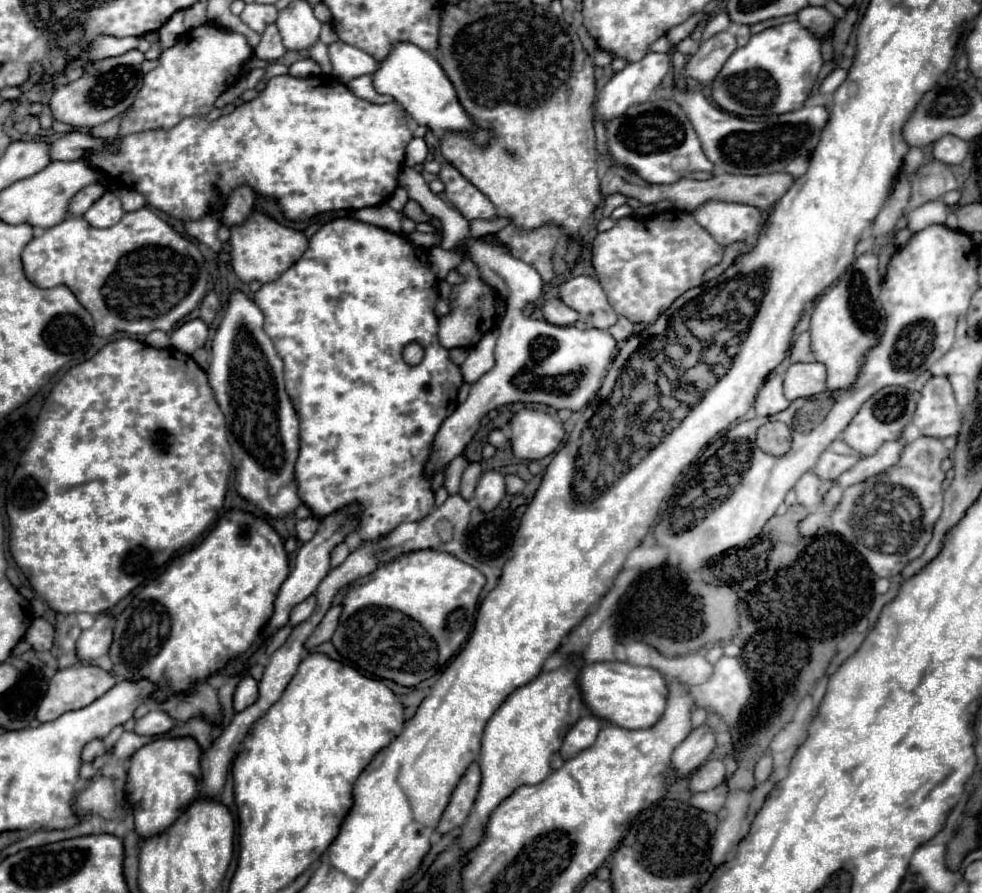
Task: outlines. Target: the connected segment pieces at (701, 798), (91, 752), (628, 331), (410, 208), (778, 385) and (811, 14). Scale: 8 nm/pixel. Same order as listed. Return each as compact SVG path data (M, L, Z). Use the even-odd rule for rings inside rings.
M721 784L709 792L701 792L701 794L691 794L689 798L689 804L691 806L697 806L699 810L705 810L705 812L719 812L725 804L725 798L727 798L727 786Z
M91 740L85 744L83 752L81 752L81 760L83 762L93 762L97 756L103 756L105 754L105 748L103 748L103 742L101 740Z
M621 316L619 322L609 328L609 334L611 334L617 342L623 342L623 340L627 340L629 336L633 336L633 322L629 322L627 318Z
M409 200L409 202L405 204L405 216L409 216L409 218L415 220L415 222L433 222L433 218L427 216L427 214L421 210L419 202L413 202L413 200Z
M769 374L763 388L759 390L755 398L755 410L757 416L771 416L781 410L785 410L789 402L783 396L783 376L781 374Z
M807 6L797 14L797 20L801 26L811 30L815 36L823 36L825 32L833 30L835 26L835 16L831 16L825 8L821 6Z

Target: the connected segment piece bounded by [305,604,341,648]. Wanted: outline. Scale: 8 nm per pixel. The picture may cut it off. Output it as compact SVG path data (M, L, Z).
M335 604L329 608L329 612L325 614L323 622L317 626L317 630L311 634L311 638L307 640L307 648L315 648L319 646L321 642L327 642L331 640L333 632L337 630L337 622L339 622L339 616L341 616L341 604Z

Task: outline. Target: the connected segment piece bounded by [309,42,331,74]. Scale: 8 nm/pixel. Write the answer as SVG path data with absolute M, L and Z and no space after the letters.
M317 42L317 46L311 46L309 48L309 56L321 66L321 70L325 72L325 74L329 74L331 72L331 62L329 62L329 58L327 58L327 50L325 50L327 46L323 44L323 42Z

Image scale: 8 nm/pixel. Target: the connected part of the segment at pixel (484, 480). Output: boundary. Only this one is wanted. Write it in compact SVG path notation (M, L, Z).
M485 472L475 488L475 500L479 510L489 512L493 510L505 496L505 478L499 472Z

